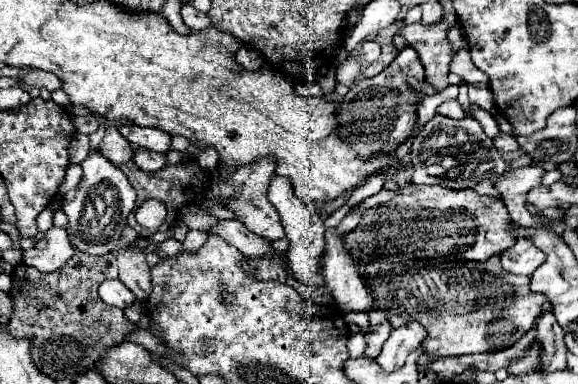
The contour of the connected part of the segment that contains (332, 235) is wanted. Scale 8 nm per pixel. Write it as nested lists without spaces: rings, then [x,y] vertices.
[[[382,189],[375,195],[366,198],[359,207],[350,214],[347,214],[336,228],[328,228],[326,230],[326,246],[324,246],[324,254],[320,260],[320,272],[324,276],[324,286],[328,290],[328,294],[334,298],[334,302],[340,306],[340,310],[344,312],[368,312],[372,306],[372,294],[368,290],[368,286],[364,286],[364,278],[358,272],[358,266],[354,262],[354,258],[350,256],[346,244],[344,244],[345,230],[352,230],[360,224],[362,214],[369,208],[380,206],[390,201],[397,193]]]

